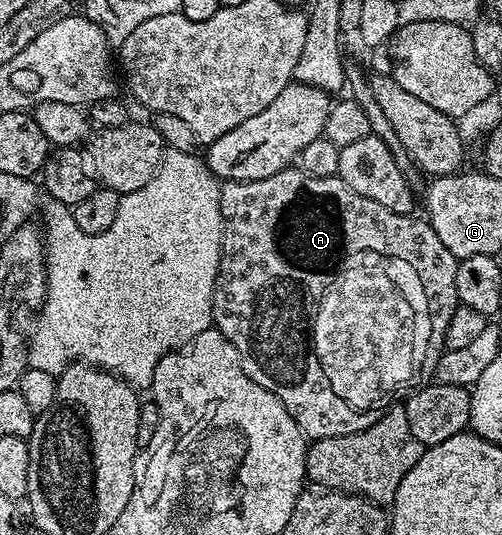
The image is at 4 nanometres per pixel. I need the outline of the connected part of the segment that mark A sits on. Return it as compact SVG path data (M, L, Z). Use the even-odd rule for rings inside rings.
M291 167L281 169L278 172L278 219L276 219L276 225L274 225L274 237L222 237L222 242L220 243L222 263L220 264L220 275L217 275L215 278L214 298L212 299L211 307L214 317L213 328L219 329L224 335L224 339L228 339L228 343L232 343L232 347L236 347L244 371L260 387L266 388L276 395L277 399L282 401L284 407L291 413L292 419L299 425L300 431L307 438L317 439L319 437L352 435L356 431L364 431L368 427L372 427L372 423L376 423L376 419L382 417L384 412L383 406L387 404L386 396L389 393L396 392L397 389L404 388L413 377L420 376L422 368L426 365L426 361L431 360L430 362L433 362L443 352L444 346L447 344L447 342L445 343L446 332L450 329L450 320L453 319L454 312L460 309L456 289L456 273L460 261L459 258L452 255L452 251L448 251L448 247L444 247L444 243L440 243L440 239L436 239L436 231L432 231L432 227L425 220L417 221L416 218L417 216L414 215L393 213L392 211L388 211L388 207L380 207L380 203L376 203L372 199L364 199L364 195L356 195L356 191L352 191L352 187L348 187L348 183L344 183L342 178L337 175L333 177L316 177L313 173L308 173L301 167Z

